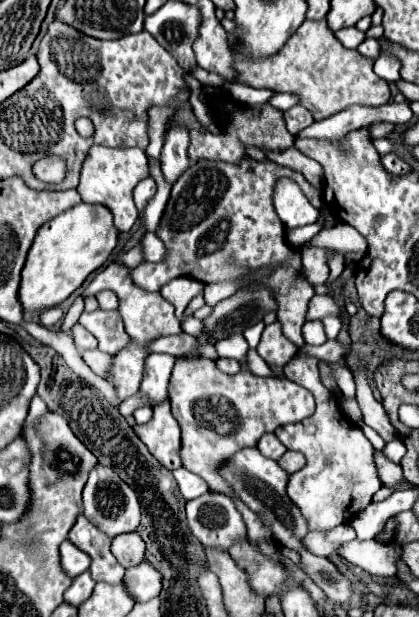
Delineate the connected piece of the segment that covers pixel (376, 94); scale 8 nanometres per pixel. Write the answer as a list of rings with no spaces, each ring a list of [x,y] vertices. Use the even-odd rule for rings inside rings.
[[[304,20],[302,26],[286,40],[286,44],[272,56],[266,58],[252,59],[246,56],[243,52],[236,49],[236,43],[231,46],[230,50],[235,62],[235,70],[238,72],[237,81],[240,84],[248,84],[252,88],[274,88],[276,92],[276,82],[280,82],[278,90],[280,92],[292,92],[298,94],[300,98],[308,98],[308,110],[312,110],[312,114],[318,114],[316,118],[328,118],[348,106],[380,106],[386,104],[390,100],[390,88],[388,82],[378,78],[372,70],[372,60],[364,58],[358,54],[358,50],[348,50],[344,48],[332,34],[332,30],[328,28],[326,20],[320,22],[312,22],[312,20]]]

